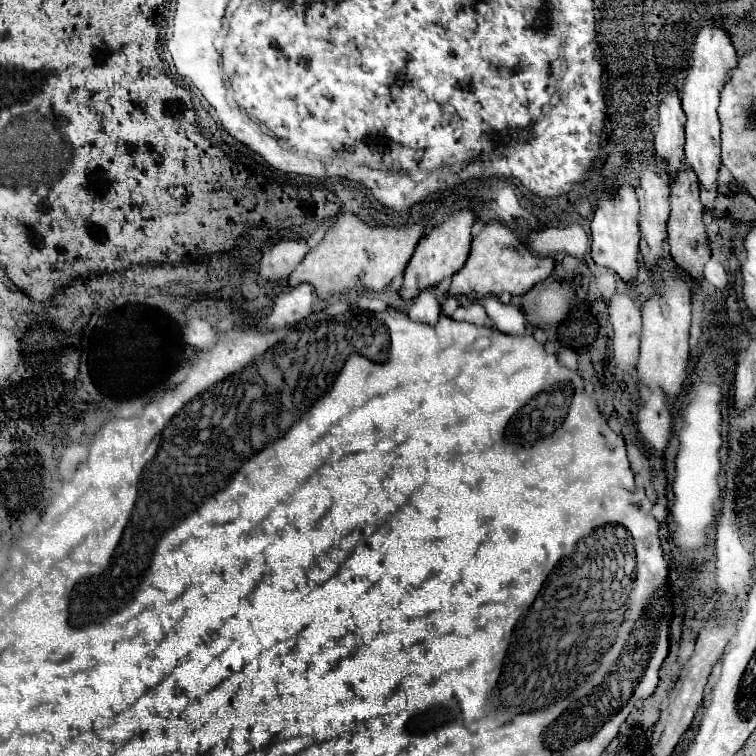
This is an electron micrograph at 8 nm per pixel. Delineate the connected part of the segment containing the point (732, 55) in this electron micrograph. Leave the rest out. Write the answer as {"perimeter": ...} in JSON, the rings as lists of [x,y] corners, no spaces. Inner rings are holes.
{"perimeter":[[[706,24],[692,48],[692,62],[686,76],[686,82],[682,86],[682,108],[686,112],[686,166],[692,166],[692,170],[698,174],[698,180],[702,188],[710,190],[716,186],[718,180],[718,168],[720,168],[720,122],[716,116],[718,108],[718,94],[726,82],[726,72],[736,66],[736,50],[732,46],[732,38],[728,30],[722,24]]]}

